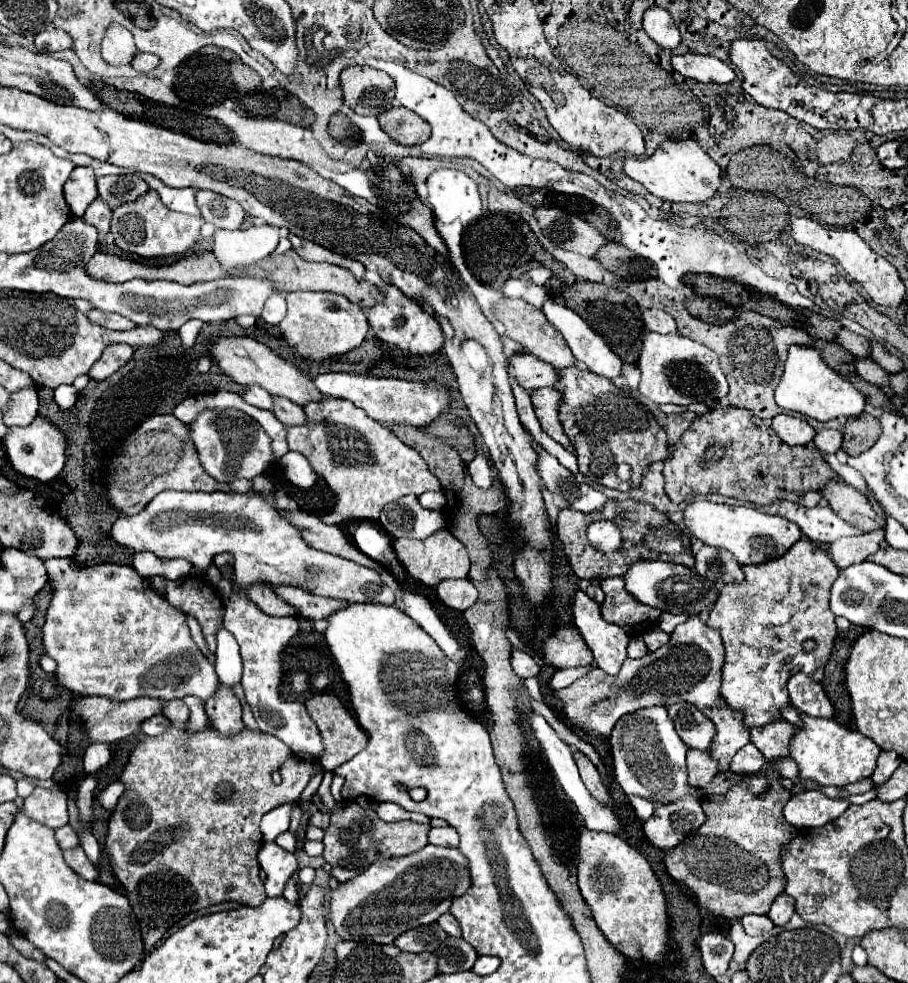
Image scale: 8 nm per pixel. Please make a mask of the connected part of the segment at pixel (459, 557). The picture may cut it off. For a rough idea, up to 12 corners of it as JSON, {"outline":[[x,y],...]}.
{"outline":[[446,528],[426,540],[396,540],[412,578],[436,586],[466,578],[464,544]]}

